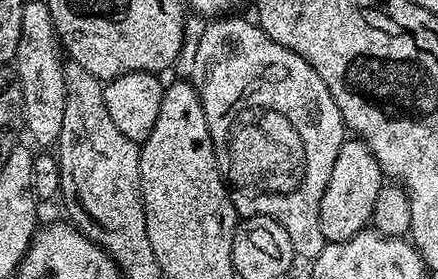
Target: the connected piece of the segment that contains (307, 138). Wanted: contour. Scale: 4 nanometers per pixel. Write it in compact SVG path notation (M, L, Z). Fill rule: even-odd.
M222 16L214 22L198 38L198 47L194 50L194 75L192 81L198 90L198 95L204 108L204 116L208 120L208 132L212 136L212 144L216 152L218 168L226 179L227 187L234 199L234 205L243 215L263 214L272 220L276 220L288 232L292 240L292 248L299 259L313 260L320 256L325 248L327 240L324 232L320 232L320 199L324 196L324 188L328 188L328 176L332 176L332 164L336 164L336 156L340 156L340 148L347 141L348 131L346 122L340 116L340 108L336 108L336 100L332 92L316 76L316 72L296 52L292 52L287 46L276 44L258 25L257 21L245 22L242 18L230 18Z

